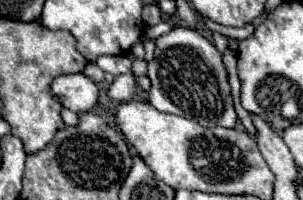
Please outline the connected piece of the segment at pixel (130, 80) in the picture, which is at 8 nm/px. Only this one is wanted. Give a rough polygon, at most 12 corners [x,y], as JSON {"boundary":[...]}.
{"boundary":[[120,74],[108,94],[120,102],[136,94],[136,76]]}

